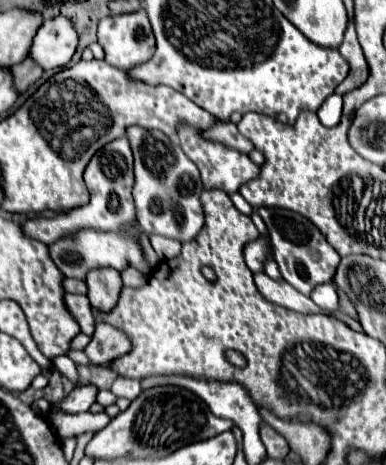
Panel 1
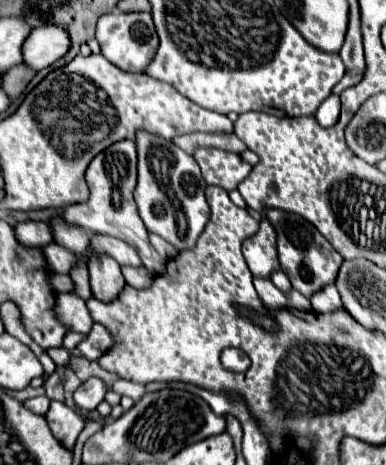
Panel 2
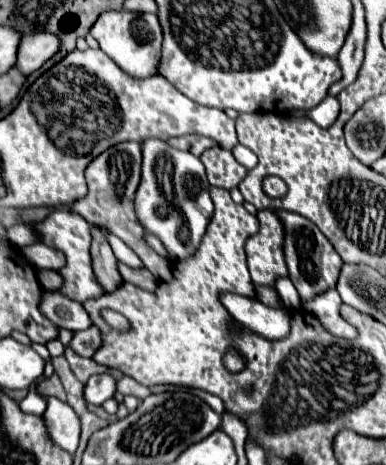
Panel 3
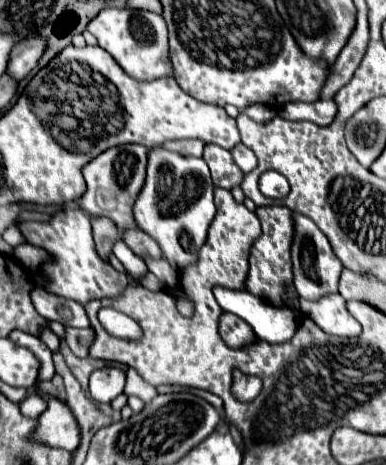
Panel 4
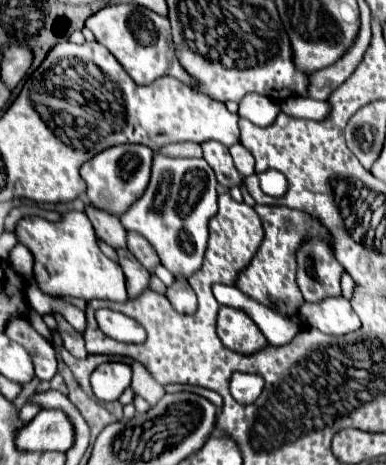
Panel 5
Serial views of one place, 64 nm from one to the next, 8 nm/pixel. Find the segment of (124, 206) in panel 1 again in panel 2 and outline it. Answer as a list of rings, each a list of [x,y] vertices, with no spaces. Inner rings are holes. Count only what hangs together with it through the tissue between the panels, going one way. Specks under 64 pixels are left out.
[[[120,140],[110,148],[106,148],[104,152],[100,152],[86,170],[86,182],[90,188],[88,202],[64,208],[64,212],[60,214],[64,222],[84,228],[88,232],[110,234],[132,244],[138,250],[143,266],[151,275],[163,274],[166,270],[165,261],[150,244],[149,232],[140,220],[132,198],[132,192],[136,188],[136,144],[132,140]],[[34,220],[18,224],[16,238],[28,246],[46,246],[46,244],[54,242],[50,222],[34,222]],[[136,228],[140,230],[138,234]]]

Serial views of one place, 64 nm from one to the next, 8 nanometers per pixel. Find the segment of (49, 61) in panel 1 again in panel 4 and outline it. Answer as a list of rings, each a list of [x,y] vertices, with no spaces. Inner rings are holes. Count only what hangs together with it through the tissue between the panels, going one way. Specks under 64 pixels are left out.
[[[32,38],[32,40],[20,40],[10,56],[10,64],[8,64],[8,74],[16,80],[26,78],[32,68],[38,64],[38,60],[42,58],[46,48],[46,40],[44,38]]]

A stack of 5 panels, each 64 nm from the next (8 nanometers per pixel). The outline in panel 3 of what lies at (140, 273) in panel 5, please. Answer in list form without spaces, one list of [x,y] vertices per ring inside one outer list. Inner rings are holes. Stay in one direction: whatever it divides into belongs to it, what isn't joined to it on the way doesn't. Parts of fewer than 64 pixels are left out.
[[[110,236],[108,242],[110,242],[110,246],[112,246],[112,250],[114,250],[116,258],[118,258],[118,262],[122,262],[122,264],[126,264],[126,266],[130,266],[130,268],[140,268],[140,266],[142,266],[140,258],[138,258],[120,238],[112,238],[112,236]]]

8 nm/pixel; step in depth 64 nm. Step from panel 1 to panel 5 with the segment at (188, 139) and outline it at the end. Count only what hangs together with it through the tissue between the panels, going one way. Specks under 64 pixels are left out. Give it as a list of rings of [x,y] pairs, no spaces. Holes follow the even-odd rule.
[[[210,140],[210,142],[202,144],[202,150],[204,150],[204,160],[214,170],[218,184],[232,188],[232,186],[238,186],[242,182],[242,174],[236,170],[226,146],[218,144],[216,140]]]

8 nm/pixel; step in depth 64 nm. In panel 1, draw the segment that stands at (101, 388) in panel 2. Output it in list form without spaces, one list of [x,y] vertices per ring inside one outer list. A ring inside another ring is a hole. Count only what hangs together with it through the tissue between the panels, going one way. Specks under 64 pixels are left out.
[[[94,386],[74,388],[64,400],[52,404],[50,410],[48,410],[48,414],[52,414],[52,412],[66,412],[66,414],[86,412],[96,402],[96,390],[98,388],[94,388]]]

